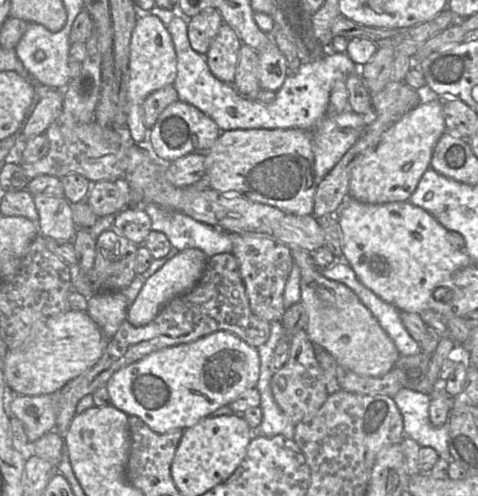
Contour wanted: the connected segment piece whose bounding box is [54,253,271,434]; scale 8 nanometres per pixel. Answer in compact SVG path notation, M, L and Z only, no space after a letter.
M232 253L209 257L204 272L189 292L169 301L147 325L135 327L125 319L109 340L100 359L87 371L68 382L59 391L58 412L54 430L64 434L77 415L76 406L81 398L101 386L121 368L165 347L193 342L217 331L229 331L252 347L263 345L270 336L270 323L255 316L246 295L237 258Z

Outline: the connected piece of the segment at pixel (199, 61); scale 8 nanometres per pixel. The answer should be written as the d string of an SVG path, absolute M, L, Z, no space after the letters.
M179 12L167 25L177 58L177 76L173 86L178 100L191 104L209 116L222 131L234 129L287 129L300 128L310 131L313 140L314 171L318 183L342 159L361 136L371 116L356 114L351 109L329 116L327 108L334 82L338 78L359 72L357 66L346 54L349 39L335 36L322 59L302 63L296 73L289 73L283 85L276 91L276 98L270 104L241 96L233 84L217 79L210 71L205 55L195 51L188 38L188 20Z

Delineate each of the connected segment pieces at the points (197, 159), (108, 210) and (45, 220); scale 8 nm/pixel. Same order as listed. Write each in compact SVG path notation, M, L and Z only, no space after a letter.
M191 153L166 164L165 175L175 187L189 187L206 176L205 156Z
M124 179L92 183L85 202L98 217L114 214L130 206L130 188Z
M33 196L38 212L38 232L46 238L73 241L78 227L72 216L71 203L65 197Z

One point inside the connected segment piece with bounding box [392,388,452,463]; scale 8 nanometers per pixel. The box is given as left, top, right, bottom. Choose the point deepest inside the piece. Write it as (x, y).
(414, 406)

